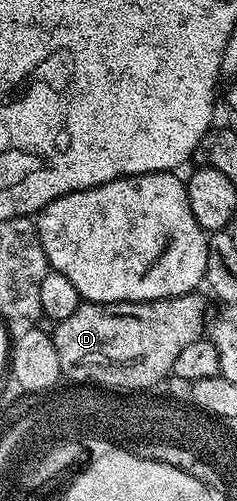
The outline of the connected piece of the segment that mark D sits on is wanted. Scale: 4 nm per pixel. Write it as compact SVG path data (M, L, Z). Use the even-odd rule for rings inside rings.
M199 291L184 296L167 296L164 300L138 300L131 304L93 304L82 302L70 318L59 321L51 333L57 347L61 369L80 379L100 380L107 384L145 384L151 389L171 373L174 358L190 342L201 339L204 332L204 300Z

